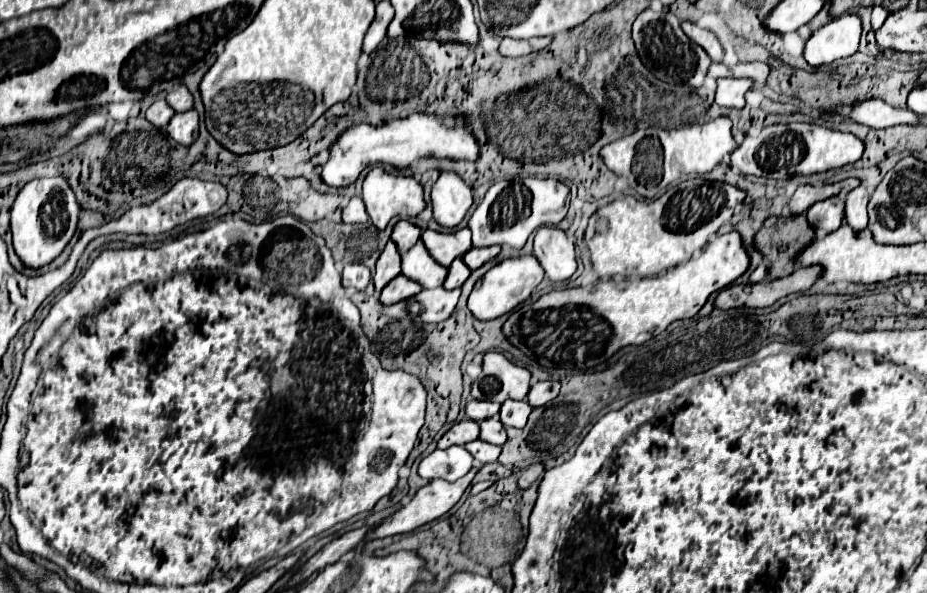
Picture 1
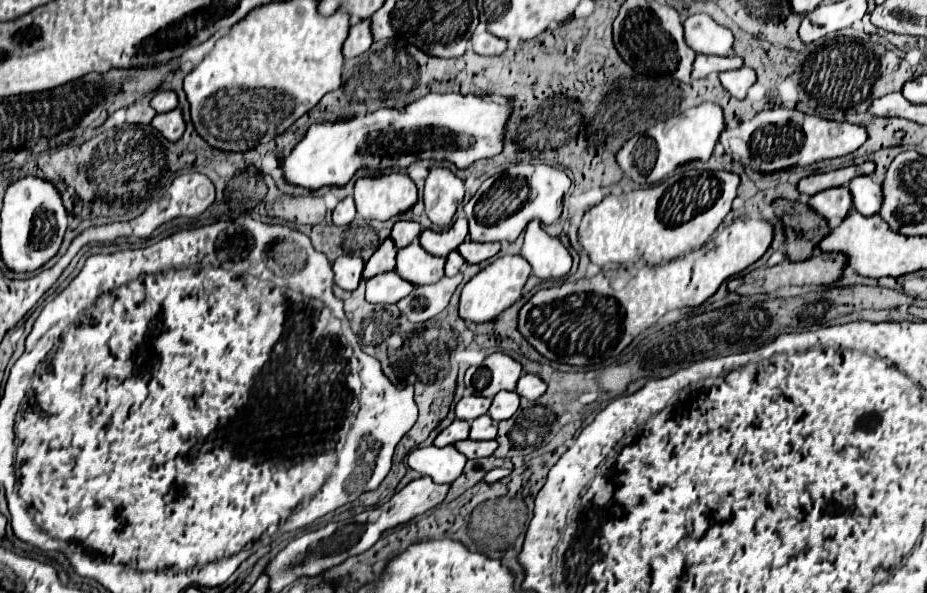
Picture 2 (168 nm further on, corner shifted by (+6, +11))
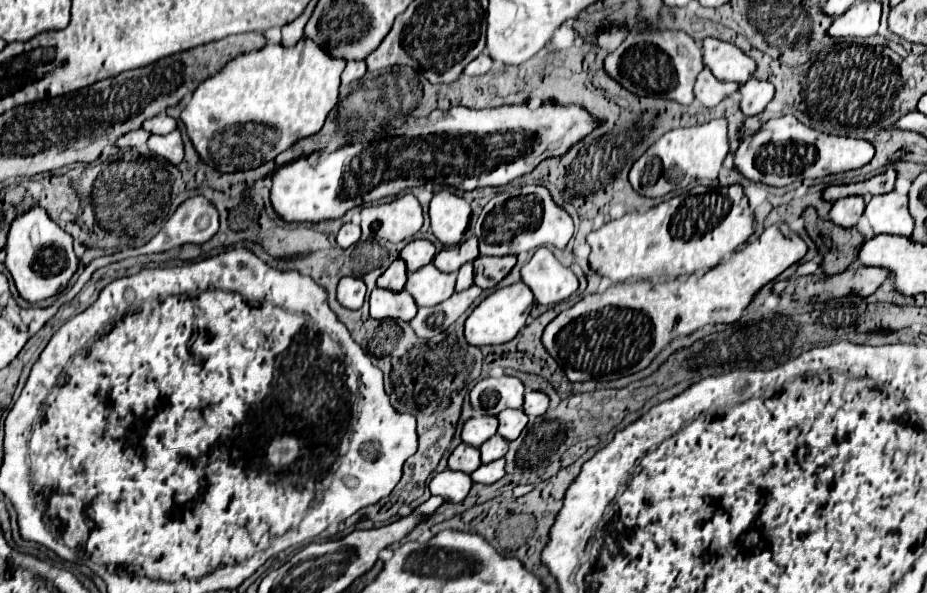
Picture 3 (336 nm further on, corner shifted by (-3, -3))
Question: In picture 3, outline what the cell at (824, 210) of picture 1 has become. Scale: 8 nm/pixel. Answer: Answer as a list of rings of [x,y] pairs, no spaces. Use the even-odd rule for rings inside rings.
[[[848,196],[848,198],[834,202],[834,206],[830,210],[830,220],[838,222],[838,226],[852,228],[852,226],[856,226],[862,212],[864,212],[864,198],[862,196]]]

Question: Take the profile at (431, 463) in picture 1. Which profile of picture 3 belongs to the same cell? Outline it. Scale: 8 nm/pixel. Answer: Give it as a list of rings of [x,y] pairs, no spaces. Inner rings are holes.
[[[444,470],[430,480],[430,492],[442,496],[448,502],[462,502],[470,486],[472,486],[470,476],[454,470]]]

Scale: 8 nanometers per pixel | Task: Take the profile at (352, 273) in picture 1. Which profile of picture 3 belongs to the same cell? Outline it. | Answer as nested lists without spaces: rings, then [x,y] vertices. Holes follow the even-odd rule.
[[[346,276],[338,284],[338,302],[344,308],[350,308],[350,310],[360,308],[364,304],[364,294],[366,294],[366,284],[358,278]]]

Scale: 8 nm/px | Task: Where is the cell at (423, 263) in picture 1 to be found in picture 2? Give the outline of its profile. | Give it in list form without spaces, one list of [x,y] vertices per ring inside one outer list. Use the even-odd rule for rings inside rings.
[[[413,240],[407,248],[397,252],[395,272],[413,284],[431,284],[443,278],[443,266],[445,258],[425,252],[419,240]]]

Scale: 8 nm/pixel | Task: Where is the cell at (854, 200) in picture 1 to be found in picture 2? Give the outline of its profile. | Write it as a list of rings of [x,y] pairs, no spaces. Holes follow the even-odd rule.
[[[901,146],[889,148],[889,152],[885,156],[887,160],[879,160],[873,174],[857,176],[849,182],[849,190],[853,196],[853,210],[857,210],[863,216],[877,214],[877,208],[881,208],[881,180],[883,180],[885,168],[893,160],[893,156],[897,156],[901,150],[905,150],[905,148],[901,148]]]

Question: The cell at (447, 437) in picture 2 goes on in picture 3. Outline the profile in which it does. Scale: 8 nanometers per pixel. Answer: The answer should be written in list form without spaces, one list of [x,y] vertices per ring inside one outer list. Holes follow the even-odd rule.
[[[460,444],[448,458],[448,470],[458,470],[464,474],[472,474],[480,466],[480,454],[478,448],[470,448]]]

